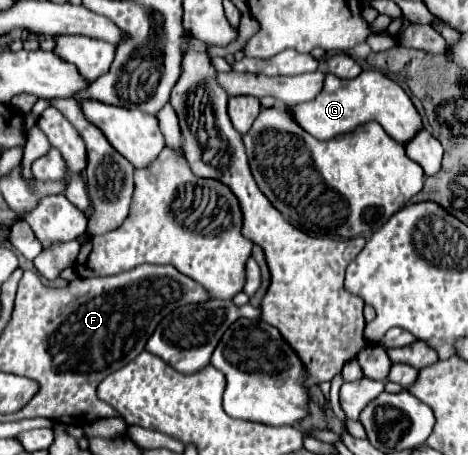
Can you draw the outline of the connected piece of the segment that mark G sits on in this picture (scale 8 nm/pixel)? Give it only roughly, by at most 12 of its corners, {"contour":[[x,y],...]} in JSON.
{"contour":[[380,71],[326,75],[290,107],[320,141],[376,121],[404,145],[422,127],[406,91]]}

